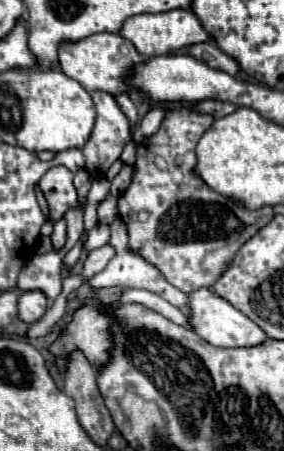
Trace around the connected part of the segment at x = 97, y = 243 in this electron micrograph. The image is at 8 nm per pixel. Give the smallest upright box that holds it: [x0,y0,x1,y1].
[84,223,110,251]

